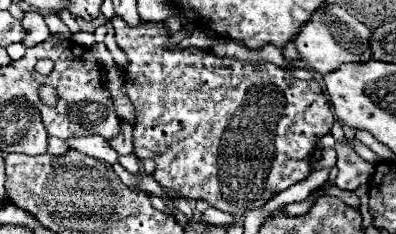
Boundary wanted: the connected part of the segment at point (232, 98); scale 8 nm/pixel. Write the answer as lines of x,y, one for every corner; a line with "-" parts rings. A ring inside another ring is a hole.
113,16
111,18
113,28
115,28
115,38
119,48
127,54
127,72
125,72
125,88
127,88
127,96
135,108
135,130
133,130
133,152
139,160
147,160
151,158
157,168
153,178
159,182
159,186
163,186
165,190
175,192
181,198
187,200
207,200
213,208
229,212
233,216
243,216
245,212
263,206
271,196
275,196
277,192
289,188
291,184
297,184
301,180
305,180
311,174
309,162
311,156
315,152
315,146
319,142
321,136
325,136
333,122
333,110
329,110
329,100
321,88
321,84
317,80
297,80
293,78
287,70
271,64
271,62
251,62
251,60
235,60
229,56
217,56
211,50
201,50
201,48
167,48
165,44
169,42
169,28
165,26
165,22
139,22
137,28
131,28
129,24
125,24
125,20
121,20
121,16

